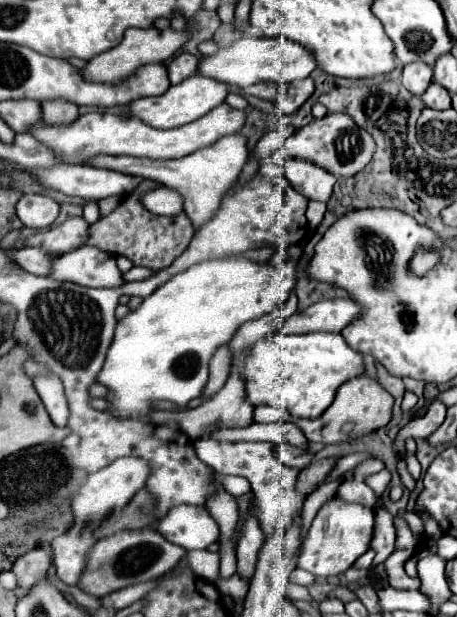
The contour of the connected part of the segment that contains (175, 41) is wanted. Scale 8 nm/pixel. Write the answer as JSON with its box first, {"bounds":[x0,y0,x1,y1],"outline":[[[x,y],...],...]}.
{"bounds":[79,27,189,85],"outline":[[[155,27],[149,29],[149,31],[127,29],[123,41],[121,41],[117,47],[101,53],[101,55],[97,55],[97,57],[93,57],[83,69],[79,69],[79,73],[83,75],[83,79],[87,79],[87,81],[91,81],[91,83],[109,83],[109,85],[121,83],[121,81],[129,79],[141,65],[151,65],[151,63],[169,61],[169,59],[175,55],[175,51],[181,49],[181,45],[183,45],[187,39],[189,39],[187,29],[183,29],[183,31],[179,31],[179,33],[173,31],[173,29],[157,31]]]}

